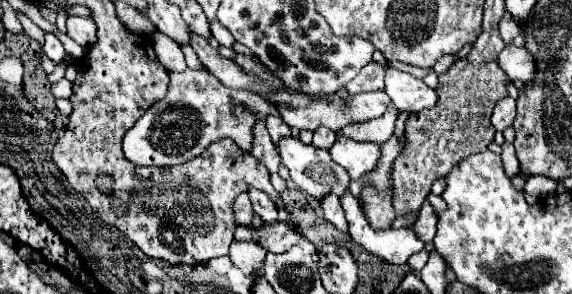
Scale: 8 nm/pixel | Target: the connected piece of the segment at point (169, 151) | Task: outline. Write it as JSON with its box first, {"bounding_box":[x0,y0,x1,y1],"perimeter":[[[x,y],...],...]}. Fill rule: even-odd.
{"bounding_box":[123,69,277,167],"perimeter":[[[185,69],[181,73],[173,71],[167,95],[155,105],[151,105],[147,113],[125,133],[123,151],[125,157],[135,165],[155,167],[171,167],[185,163],[203,153],[211,143],[225,137],[233,139],[241,149],[249,151],[251,125],[257,119],[267,117],[267,113],[277,113],[277,109],[251,91],[227,89],[207,69]]]}

